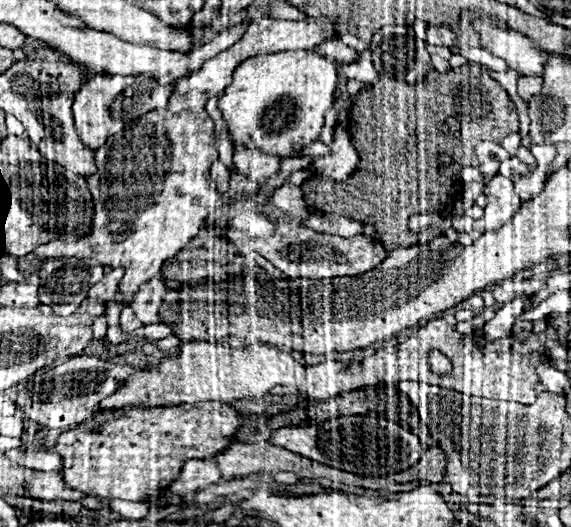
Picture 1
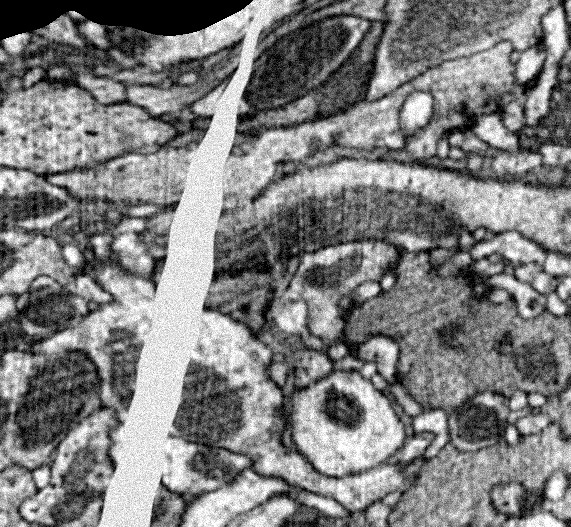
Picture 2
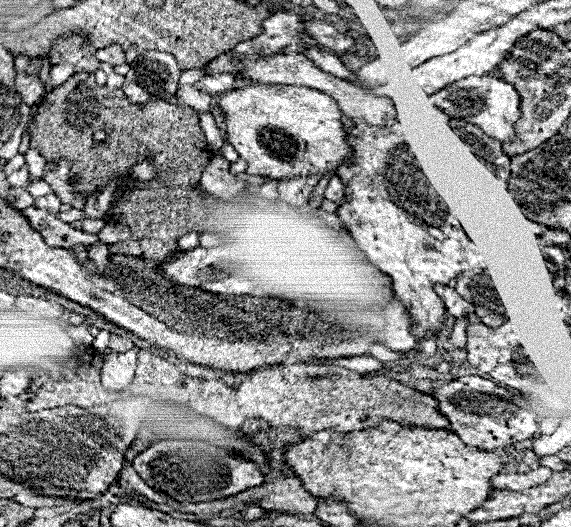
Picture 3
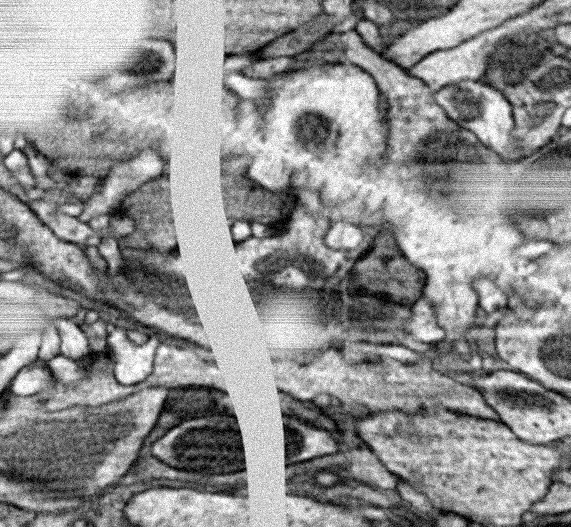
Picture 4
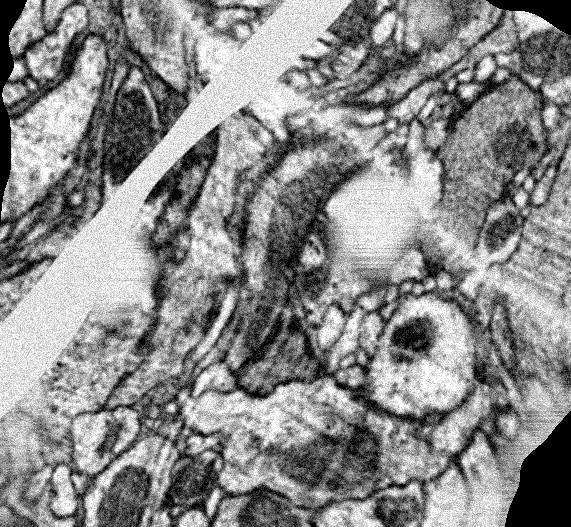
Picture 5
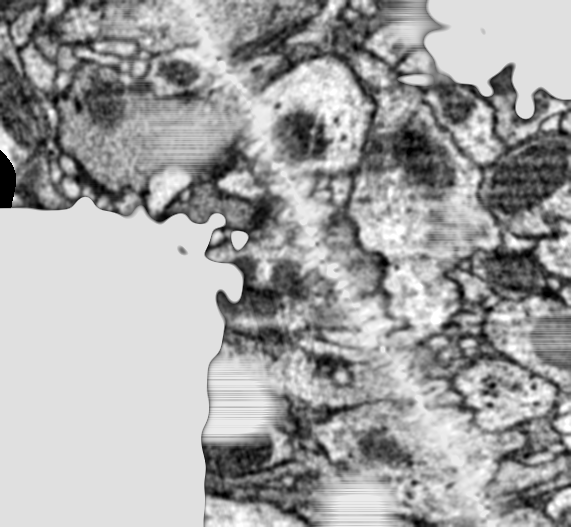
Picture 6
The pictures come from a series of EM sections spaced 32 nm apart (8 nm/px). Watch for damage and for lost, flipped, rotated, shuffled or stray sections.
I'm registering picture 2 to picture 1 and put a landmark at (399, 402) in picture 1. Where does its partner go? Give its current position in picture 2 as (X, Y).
(357, 81)

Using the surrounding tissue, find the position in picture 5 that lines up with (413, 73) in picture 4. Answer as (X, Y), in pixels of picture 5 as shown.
(453, 466)

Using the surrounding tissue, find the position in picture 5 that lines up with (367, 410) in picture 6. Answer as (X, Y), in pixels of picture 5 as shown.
(147, 340)

